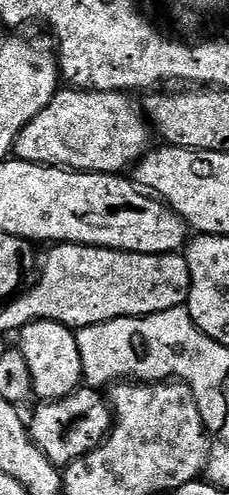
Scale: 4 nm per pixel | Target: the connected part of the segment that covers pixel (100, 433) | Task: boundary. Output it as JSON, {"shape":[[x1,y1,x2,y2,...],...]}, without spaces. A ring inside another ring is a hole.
{"shape":[[81,385,66,397,41,402,32,419,30,415,32,439,46,453,46,457,50,457,55,467,66,469,73,459,102,446,105,437,112,432,112,404,105,396,103,399,100,395,103,394,97,388]]}

